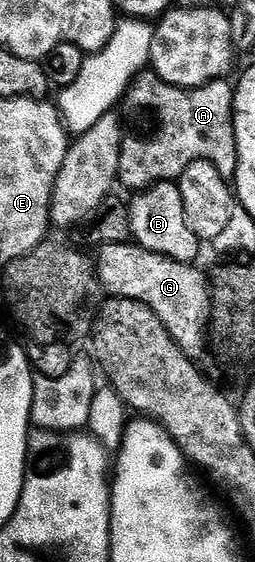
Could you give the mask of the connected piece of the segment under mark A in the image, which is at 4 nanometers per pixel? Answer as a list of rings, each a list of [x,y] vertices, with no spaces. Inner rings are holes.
[[[147,69],[135,76],[139,81],[139,91],[135,95],[143,95],[143,99],[175,99],[175,107],[167,111],[167,119],[163,119],[163,131],[159,131],[159,143],[151,147],[155,151],[155,159],[147,155],[143,163],[139,163],[139,175],[136,174],[136,162],[128,158],[122,168],[121,175],[131,187],[146,189],[156,183],[178,180],[179,174],[189,165],[204,161],[213,164],[224,177],[234,176],[237,165],[237,141],[233,129],[233,101],[235,89],[230,82],[207,83],[204,87],[174,87]],[[167,151],[167,159],[159,159]]]

